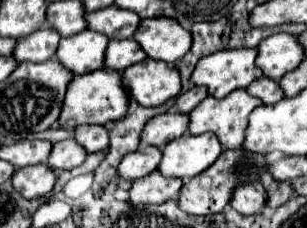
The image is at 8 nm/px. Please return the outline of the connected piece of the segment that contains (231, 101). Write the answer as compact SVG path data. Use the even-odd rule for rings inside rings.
M235 89L223 99L207 97L189 113L189 131L201 135L211 131L219 137L223 149L237 149L245 141L247 117L261 105L257 97L249 97L245 89Z

